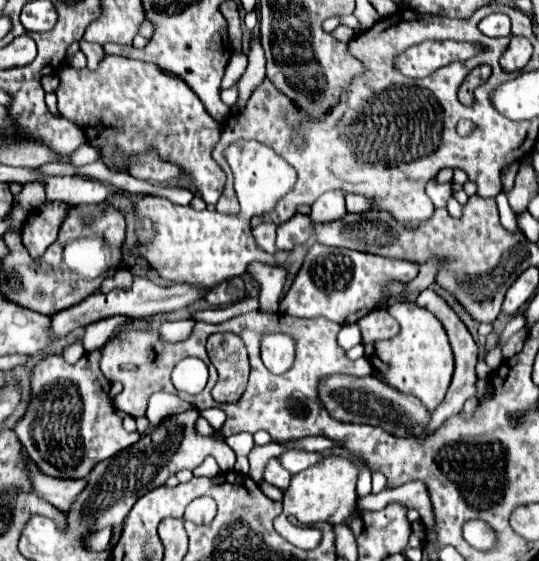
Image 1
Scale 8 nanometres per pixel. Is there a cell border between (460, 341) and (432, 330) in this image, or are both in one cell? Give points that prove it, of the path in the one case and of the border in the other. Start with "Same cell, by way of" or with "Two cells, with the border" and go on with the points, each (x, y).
Two cells, with the border (415, 301), (418, 307), (426, 308), (443, 325), (455, 361), (453, 377), (446, 393), (446, 398), (432, 413)

